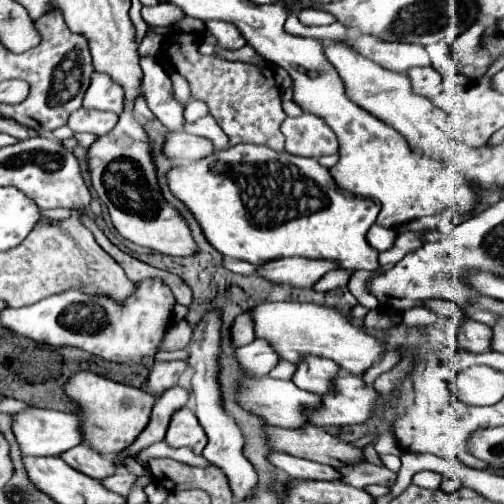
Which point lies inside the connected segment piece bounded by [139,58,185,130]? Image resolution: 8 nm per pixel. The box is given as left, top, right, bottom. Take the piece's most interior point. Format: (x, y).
(156, 87)

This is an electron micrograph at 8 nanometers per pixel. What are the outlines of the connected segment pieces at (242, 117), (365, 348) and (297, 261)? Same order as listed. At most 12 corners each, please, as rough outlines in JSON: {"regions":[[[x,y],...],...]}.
{"regions":[[[173,32],[163,54],[229,136],[277,152],[285,112],[269,66],[199,52]],[[263,302],[255,338],[289,362],[329,358],[361,376],[383,344],[337,310]],[[277,258],[257,274],[275,284],[311,288],[333,262]]]}

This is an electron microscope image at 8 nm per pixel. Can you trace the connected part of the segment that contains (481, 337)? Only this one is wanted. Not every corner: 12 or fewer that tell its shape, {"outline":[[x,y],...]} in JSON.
{"outline":[[461,320],[457,340],[463,350],[489,352],[491,328]]}

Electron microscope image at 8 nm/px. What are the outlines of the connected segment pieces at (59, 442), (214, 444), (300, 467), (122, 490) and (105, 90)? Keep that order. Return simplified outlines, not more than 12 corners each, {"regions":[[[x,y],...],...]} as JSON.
{"regions":[[[71,412],[11,414],[21,454],[57,456],[83,442]],[[219,314],[189,342],[195,416],[235,500],[255,496],[259,476],[241,454],[243,436],[221,408]],[[285,452],[267,460],[277,470],[299,480],[337,480],[331,466]],[[117,470],[101,484],[119,496],[127,496],[135,476],[127,470]],[[93,72],[83,106],[121,114],[123,88]]]}

